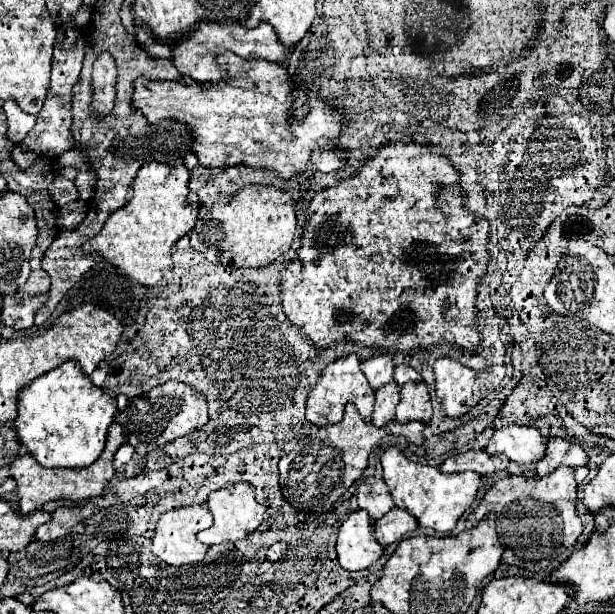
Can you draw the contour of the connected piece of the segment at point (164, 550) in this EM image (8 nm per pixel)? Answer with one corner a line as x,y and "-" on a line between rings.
201,505
173,509
173,511
163,513
157,521
155,535
153,535
153,547
151,547
153,555
157,555
161,561
175,565
175,567
189,565
189,563
201,563
209,547
197,541
197,533
211,525
213,525
213,515
207,507
201,507

